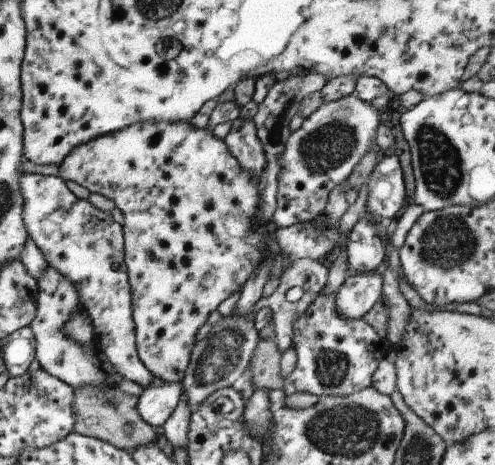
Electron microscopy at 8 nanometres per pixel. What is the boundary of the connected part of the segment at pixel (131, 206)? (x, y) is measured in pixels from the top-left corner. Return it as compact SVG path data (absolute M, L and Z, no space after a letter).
M147 121L144 123L134 124L133 126L124 128L123 130L106 134L103 136L100 136L99 138L96 138L95 140L89 141L87 144L82 144L81 146L78 146L77 148L74 148L70 154L67 155L67 158L62 162L62 165L60 166L60 177L66 181L66 180L72 180L79 185L82 185L86 189L90 191L90 193L99 193L100 195L103 195L104 197L110 198L111 201L115 203L115 207L119 208L122 211L122 214L124 215L124 226L123 226L123 238L124 240L124 263L127 267L127 274L129 275L129 284L131 289L131 296L132 296L132 307L133 307L133 322L135 327L135 344L137 347L137 352L140 358L140 361L146 366L146 369L154 376L161 378L164 380L164 383L176 383L181 382L183 380L183 377L185 376L189 359L191 356L191 351L193 350L194 344L196 342L196 333L198 330L203 326L209 316L209 314L215 310L217 310L218 305L227 299L231 294L233 294L235 291L237 291L241 286L244 286L247 281L249 281L249 278L253 276L254 270L256 269L257 265L260 265L262 261L265 261L265 258L268 257L271 260L271 271L275 270L278 272L271 274L276 274L278 278L281 277L281 274L285 271L285 269L289 266L290 263L286 263L279 254L279 247L277 246L277 243L275 242L275 239L273 238L273 234L275 233L275 230L278 229L274 224L271 222L271 220L268 223L258 223L257 222L257 210L258 206L260 205L259 202L259 193L258 193L258 182L259 177L252 177L249 173L246 173L241 167L240 164L237 162L237 159L231 154L231 151L226 147L226 144L219 140L218 138L215 138L213 136L212 130L208 128L204 129L195 129L192 128L189 124L190 121L183 121L183 122L176 122L176 123L168 123L167 121L163 122L153 122L153 121Z

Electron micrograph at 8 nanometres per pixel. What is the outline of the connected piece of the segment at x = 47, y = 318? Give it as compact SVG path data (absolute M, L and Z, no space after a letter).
M47 266L44 275L37 281L39 292L37 295L36 315L30 324L36 340L36 358L45 372L58 378L72 388L83 385L116 385L120 383L122 376L114 371L107 362L106 356L98 347L98 342L88 348L68 339L63 332L65 323L69 321L73 313L82 311L77 294L77 288L69 279L63 278L56 270Z

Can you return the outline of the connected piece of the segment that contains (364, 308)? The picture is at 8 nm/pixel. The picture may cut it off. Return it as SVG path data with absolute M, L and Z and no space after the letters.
M361 273L348 278L336 292L336 311L346 319L359 320L382 299L383 278L372 273Z

